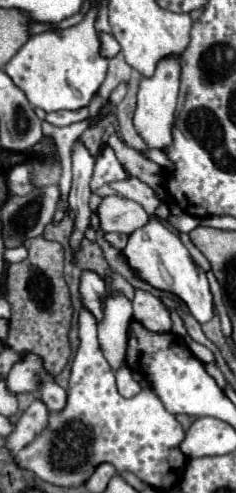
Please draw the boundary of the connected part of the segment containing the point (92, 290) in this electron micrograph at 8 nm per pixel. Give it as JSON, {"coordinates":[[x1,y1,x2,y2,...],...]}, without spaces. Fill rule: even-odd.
{"coordinates":[[82,271,82,275,80,275,80,295,84,297,86,309,90,309,98,321,102,319,102,307,104,307,102,297,104,297,104,293,106,293,104,279,94,271]]}

